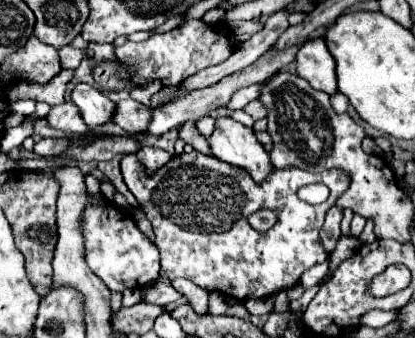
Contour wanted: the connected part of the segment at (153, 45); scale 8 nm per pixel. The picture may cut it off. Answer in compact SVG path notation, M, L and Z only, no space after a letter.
M189 20L171 32L153 34L145 42L127 42L125 46L115 46L115 56L119 60L135 60L131 64L135 64L137 70L131 74L131 80L137 86L155 78L163 80L165 86L177 86L197 70L225 62L231 52L233 48L227 30L221 26L209 26L201 20Z

